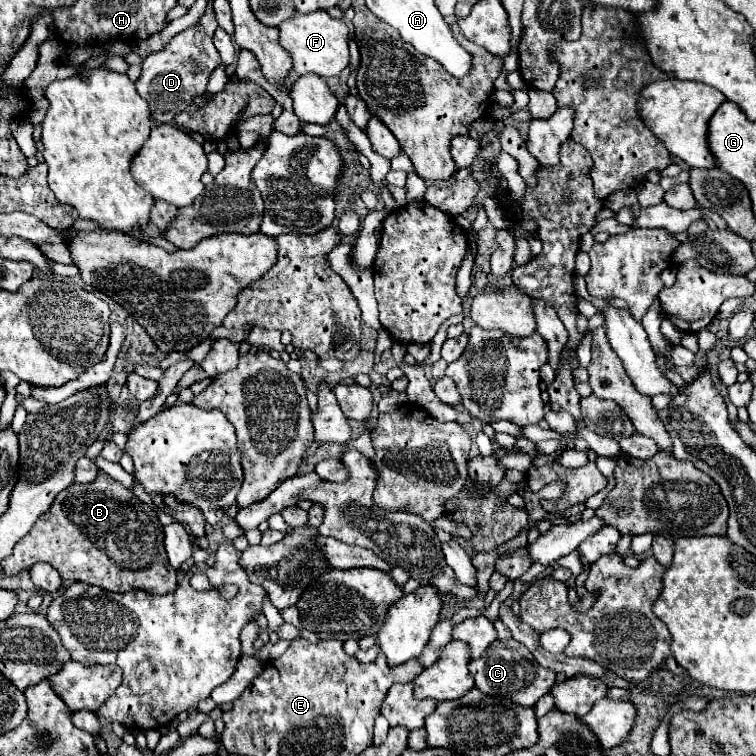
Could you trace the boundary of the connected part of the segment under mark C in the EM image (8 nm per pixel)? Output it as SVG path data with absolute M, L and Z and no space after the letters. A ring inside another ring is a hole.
M496 641L492 643L486 653L480 659L470 661L470 673L476 681L476 687L492 697L506 697L514 703L520 703L524 707L534 707L536 701L544 695L548 695L556 683L556 673L552 669L544 669L540 663L536 663L534 655L518 641Z

